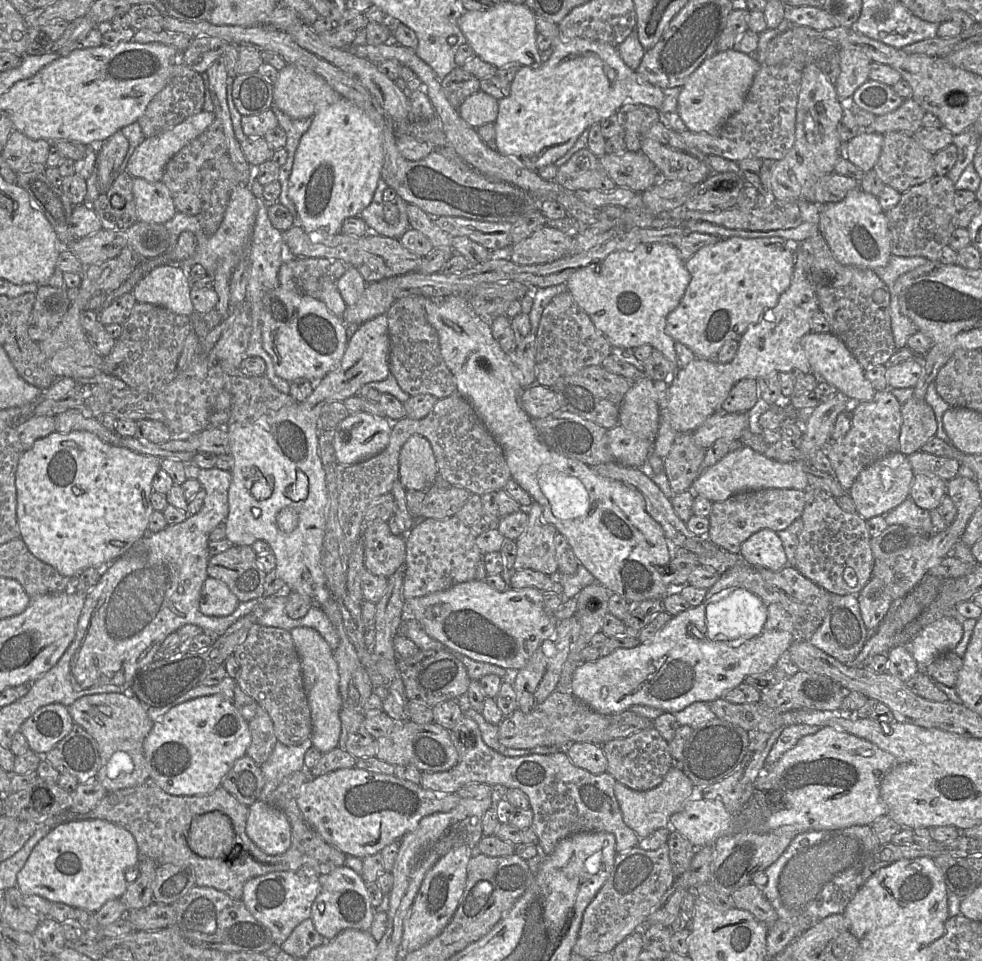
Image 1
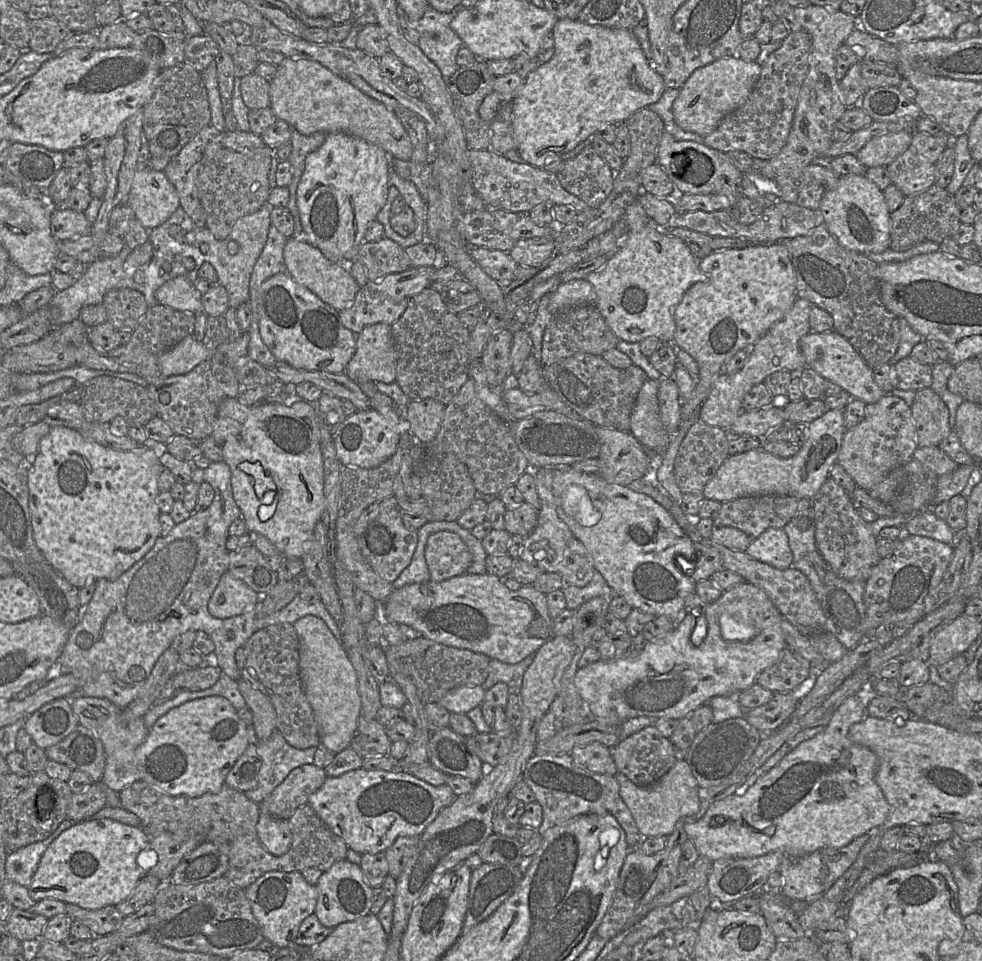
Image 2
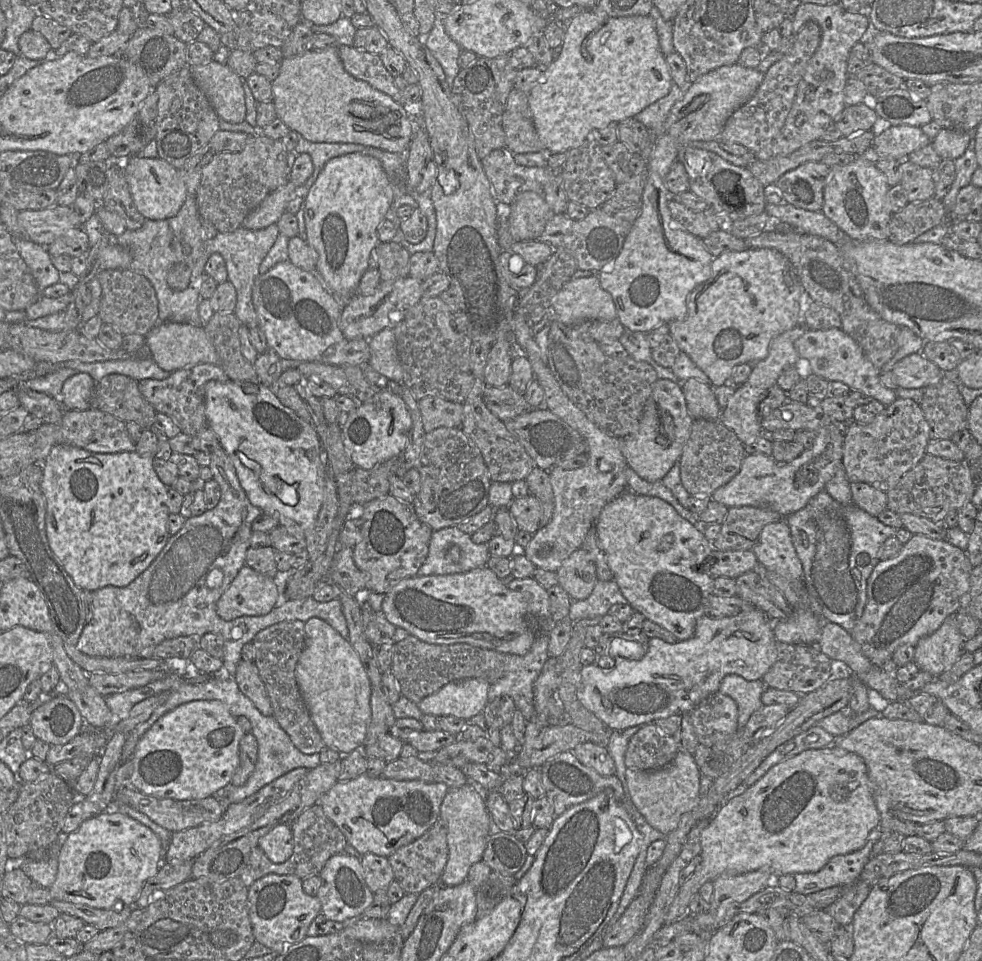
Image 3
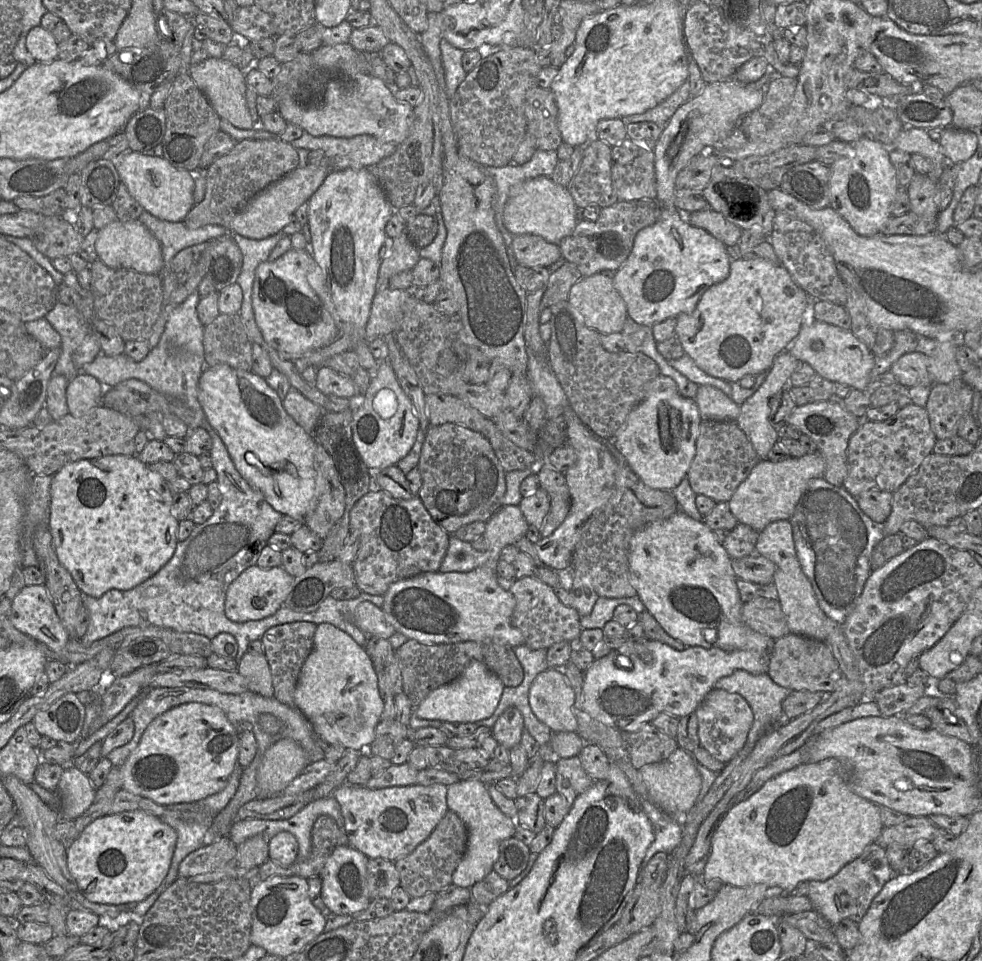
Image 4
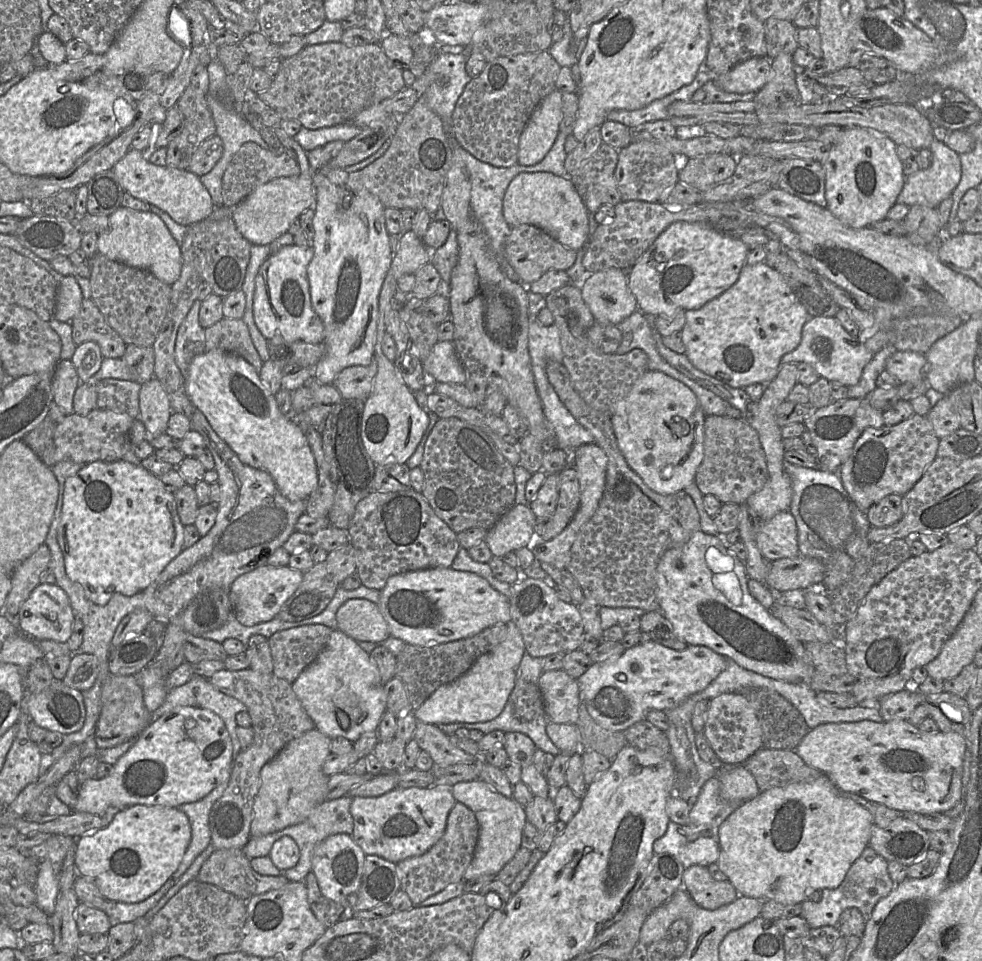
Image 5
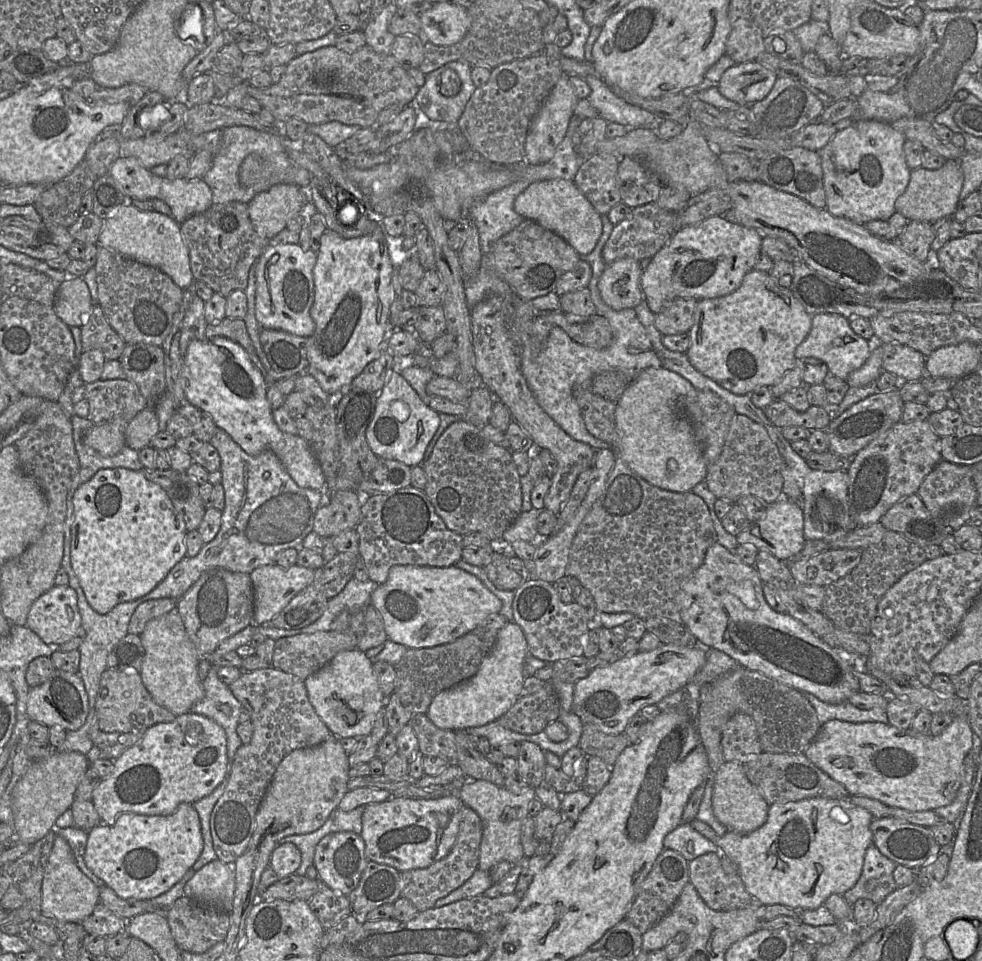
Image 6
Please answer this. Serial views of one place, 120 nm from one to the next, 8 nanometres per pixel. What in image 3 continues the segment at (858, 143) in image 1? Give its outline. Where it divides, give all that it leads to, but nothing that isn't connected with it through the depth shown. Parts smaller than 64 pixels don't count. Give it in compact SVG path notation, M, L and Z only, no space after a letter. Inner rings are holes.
M892 125L874 137L871 147L879 159L905 159L931 142L920 127Z

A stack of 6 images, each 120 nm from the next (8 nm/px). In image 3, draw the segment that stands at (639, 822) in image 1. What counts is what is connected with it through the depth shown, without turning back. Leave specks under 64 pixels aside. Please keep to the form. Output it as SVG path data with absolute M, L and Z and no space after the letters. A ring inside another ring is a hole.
M677 752L673 761L658 770L638 771L627 768L626 783L636 809L654 829L668 835L675 831L681 818L700 803L700 770L692 754Z

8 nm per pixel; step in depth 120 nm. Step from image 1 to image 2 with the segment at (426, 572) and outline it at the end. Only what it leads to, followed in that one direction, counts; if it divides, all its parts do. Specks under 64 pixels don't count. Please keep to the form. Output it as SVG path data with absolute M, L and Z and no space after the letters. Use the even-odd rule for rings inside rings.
M446 530L429 536L424 554L430 581L434 582L465 574L473 560L471 551L460 536Z

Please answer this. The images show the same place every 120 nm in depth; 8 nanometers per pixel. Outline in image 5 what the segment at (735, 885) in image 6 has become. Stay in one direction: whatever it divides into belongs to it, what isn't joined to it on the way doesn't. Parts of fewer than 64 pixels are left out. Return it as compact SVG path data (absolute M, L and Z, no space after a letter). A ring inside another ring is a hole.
M693 865L684 870L682 887L698 906L708 910L728 905L739 896L730 881L715 880L708 867L701 865Z

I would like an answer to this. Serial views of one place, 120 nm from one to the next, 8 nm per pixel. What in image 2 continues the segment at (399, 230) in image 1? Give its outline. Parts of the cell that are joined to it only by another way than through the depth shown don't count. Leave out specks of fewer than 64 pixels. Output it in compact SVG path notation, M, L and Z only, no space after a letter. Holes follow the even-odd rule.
M392 168L389 173L389 184L387 200L376 216L376 220L384 226L385 237L395 241L403 249L427 240L428 205L421 196L416 185L409 180L401 178ZM391 185L399 190L400 195L405 200L407 206L409 206L414 212L416 227L408 236L398 234L391 227L391 209L389 209L390 203L388 203Z

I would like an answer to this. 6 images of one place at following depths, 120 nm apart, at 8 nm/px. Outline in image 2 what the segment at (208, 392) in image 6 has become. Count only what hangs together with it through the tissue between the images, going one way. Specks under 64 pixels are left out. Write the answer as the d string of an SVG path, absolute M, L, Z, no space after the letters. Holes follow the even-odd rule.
M294 397L291 400L285 400L283 404L280 403L261 403L259 405L248 406L241 404L237 398L225 398L218 407L217 418L214 424L212 437L216 444L222 449L224 461L231 470L231 485L233 497L241 510L241 517L246 525L250 535L263 535L268 538L279 550L283 557L302 558L304 554L311 547L313 540L314 528L316 524L322 519L326 508L326 498L324 494L324 467L322 451L320 446L320 432L317 426L317 410L316 405ZM275 500L277 501L276 509L271 518L262 521L258 516L258 510L261 505L271 505Z

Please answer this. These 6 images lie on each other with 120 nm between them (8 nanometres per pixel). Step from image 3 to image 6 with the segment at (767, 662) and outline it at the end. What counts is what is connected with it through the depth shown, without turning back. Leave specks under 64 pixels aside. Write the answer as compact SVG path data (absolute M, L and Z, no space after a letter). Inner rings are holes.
M661 645L654 650L637 652L632 655L616 658L607 666L593 669L590 674L578 680L574 686L572 711L585 723L594 724L600 731L608 735L624 733L630 720L647 705L656 705L664 697L685 687L705 665L706 648L696 646L692 648L676 645Z

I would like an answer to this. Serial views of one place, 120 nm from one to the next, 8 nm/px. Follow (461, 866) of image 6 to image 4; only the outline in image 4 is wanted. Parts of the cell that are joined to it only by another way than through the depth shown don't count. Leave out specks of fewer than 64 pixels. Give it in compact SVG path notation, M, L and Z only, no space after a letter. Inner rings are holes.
M448 810L429 837L410 854L394 861L402 887L411 898L438 893L450 884L452 876L467 849L467 828L461 818Z

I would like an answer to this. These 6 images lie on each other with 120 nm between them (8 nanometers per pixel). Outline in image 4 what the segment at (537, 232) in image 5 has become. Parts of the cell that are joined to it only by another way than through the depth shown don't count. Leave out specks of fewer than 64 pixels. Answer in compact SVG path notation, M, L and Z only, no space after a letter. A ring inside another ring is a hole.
M535 234L515 235L511 246L517 263L527 267L548 267L562 257L559 245Z

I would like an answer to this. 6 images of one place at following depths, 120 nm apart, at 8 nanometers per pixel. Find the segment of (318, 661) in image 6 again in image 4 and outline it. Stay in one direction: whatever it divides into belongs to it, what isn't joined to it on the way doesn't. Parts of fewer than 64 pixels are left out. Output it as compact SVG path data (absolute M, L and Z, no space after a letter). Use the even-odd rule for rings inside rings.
M292 622L273 626L261 638L272 676L273 697L280 703L296 708L294 692L301 668L309 656L317 625L312 622Z

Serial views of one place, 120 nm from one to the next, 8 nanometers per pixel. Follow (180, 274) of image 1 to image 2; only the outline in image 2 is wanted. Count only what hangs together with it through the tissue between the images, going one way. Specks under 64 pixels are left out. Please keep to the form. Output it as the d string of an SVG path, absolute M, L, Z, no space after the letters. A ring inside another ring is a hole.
M185 276L168 280L156 291L158 304L192 313L203 312L201 297L202 294Z

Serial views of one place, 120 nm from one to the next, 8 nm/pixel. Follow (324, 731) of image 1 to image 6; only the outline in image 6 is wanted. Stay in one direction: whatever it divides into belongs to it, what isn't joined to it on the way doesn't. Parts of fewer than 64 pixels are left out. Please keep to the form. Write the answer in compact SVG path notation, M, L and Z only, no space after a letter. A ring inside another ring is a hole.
M358 648L337 653L333 659L304 680L311 705L330 732L338 738L370 735L377 713L386 706L372 660Z

